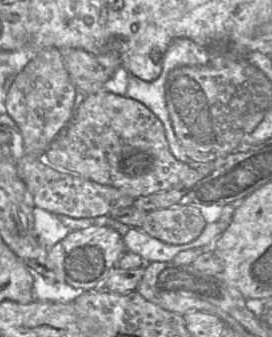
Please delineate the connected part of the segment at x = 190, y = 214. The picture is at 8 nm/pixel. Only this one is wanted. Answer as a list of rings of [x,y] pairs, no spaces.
[[[196,205],[174,206],[146,215],[140,230],[172,245],[182,245],[197,239],[207,222]]]

